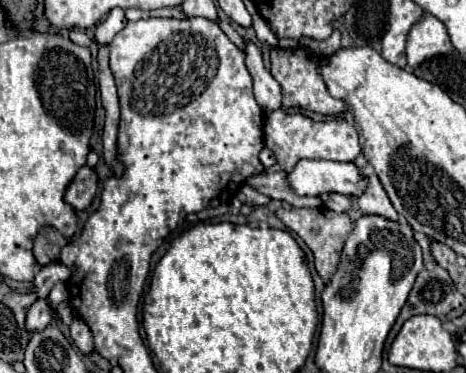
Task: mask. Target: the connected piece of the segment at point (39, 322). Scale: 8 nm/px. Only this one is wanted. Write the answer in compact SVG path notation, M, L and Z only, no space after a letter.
M37 300L27 312L27 330L37 332L43 330L51 322L51 312L47 300Z

